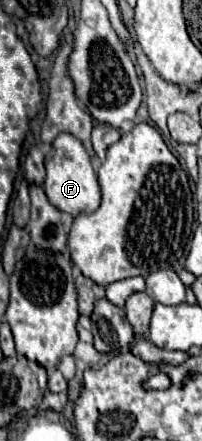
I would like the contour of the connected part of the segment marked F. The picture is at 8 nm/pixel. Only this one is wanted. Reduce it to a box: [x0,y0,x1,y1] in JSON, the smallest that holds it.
[43,133,101,217]

